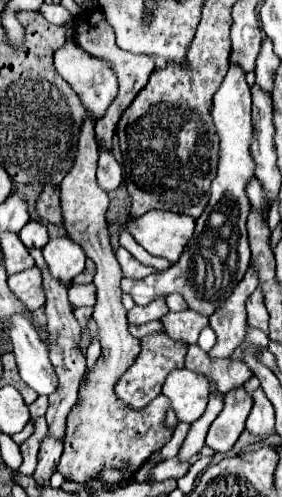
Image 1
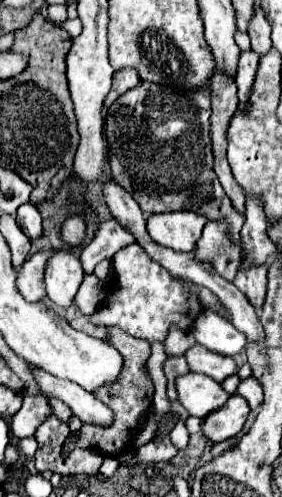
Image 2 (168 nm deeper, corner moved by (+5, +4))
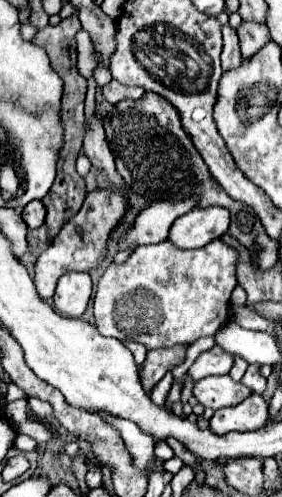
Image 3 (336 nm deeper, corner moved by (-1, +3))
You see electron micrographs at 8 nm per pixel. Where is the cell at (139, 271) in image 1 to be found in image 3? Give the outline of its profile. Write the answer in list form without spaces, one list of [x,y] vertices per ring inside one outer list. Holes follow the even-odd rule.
[[[215,239],[209,245],[193,251],[183,251],[175,247],[171,241],[163,241],[157,245],[139,245],[125,263],[121,265],[111,263],[103,273],[103,277],[99,279],[97,293],[93,299],[95,325],[101,335],[115,337],[119,341],[143,343],[147,349],[173,347],[177,343],[191,345],[199,337],[215,335],[217,329],[223,327],[223,323],[231,321],[229,299],[233,289],[237,287],[235,267],[237,267],[237,253],[221,239]]]

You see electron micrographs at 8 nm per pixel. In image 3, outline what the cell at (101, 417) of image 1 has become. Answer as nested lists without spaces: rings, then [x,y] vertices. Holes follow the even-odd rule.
[[[175,345],[175,347],[167,347],[167,349],[153,349],[153,351],[149,351],[147,359],[145,359],[145,365],[139,371],[143,389],[149,393],[153,389],[153,385],[167,371],[171,371],[173,367],[183,363],[185,351],[187,351],[187,345]]]

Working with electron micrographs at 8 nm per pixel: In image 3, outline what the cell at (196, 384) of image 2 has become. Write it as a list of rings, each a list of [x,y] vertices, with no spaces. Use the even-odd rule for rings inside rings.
[[[221,375],[197,381],[193,387],[193,395],[203,407],[211,407],[215,411],[221,407],[239,405],[251,395],[251,389],[247,389],[243,383],[233,381],[229,375]]]

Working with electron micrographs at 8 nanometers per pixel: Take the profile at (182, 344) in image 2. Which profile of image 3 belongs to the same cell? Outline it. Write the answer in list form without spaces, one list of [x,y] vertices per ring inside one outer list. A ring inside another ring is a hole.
[[[171,371],[151,389],[151,399],[157,403],[157,405],[165,405],[163,401],[165,401],[165,397],[167,397],[167,393],[169,393],[169,389],[171,389],[171,383],[173,383],[173,375],[171,375]]]

